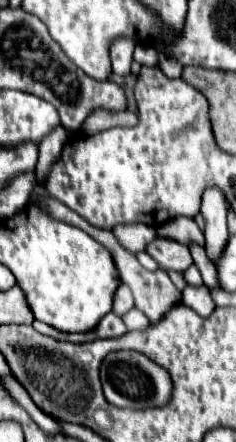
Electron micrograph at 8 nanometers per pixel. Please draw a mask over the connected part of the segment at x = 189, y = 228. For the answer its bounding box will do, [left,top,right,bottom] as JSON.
[157,216,203,247]

